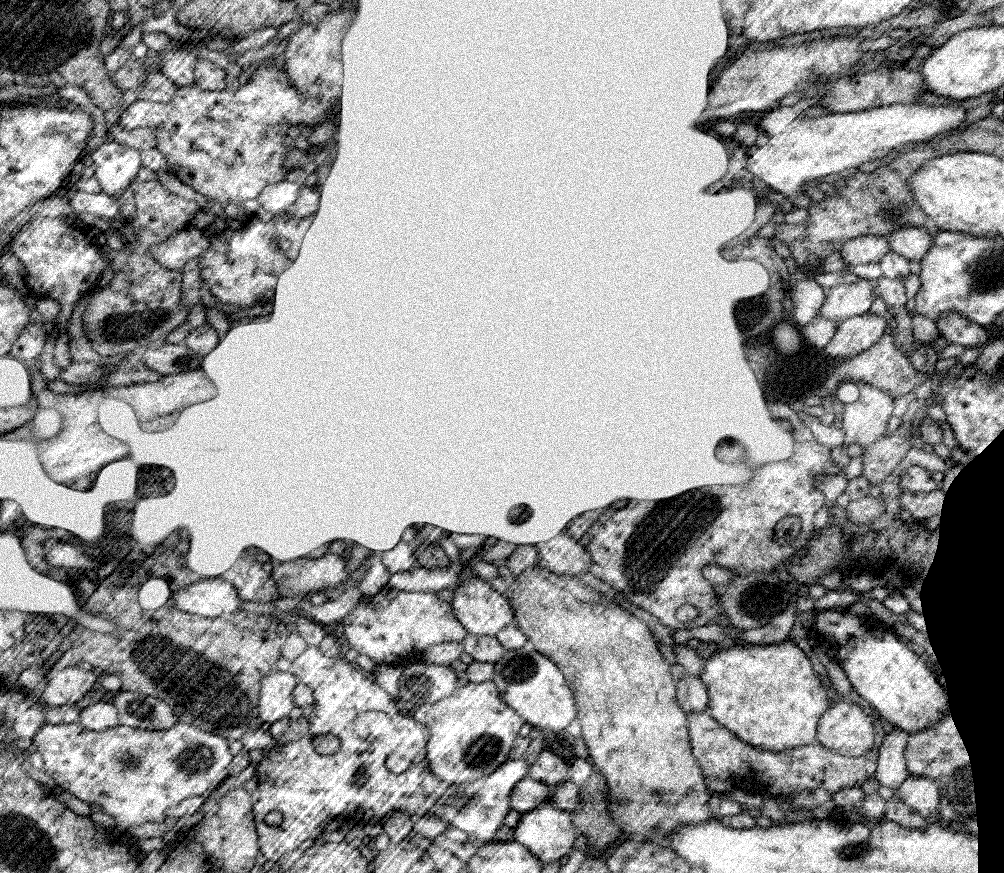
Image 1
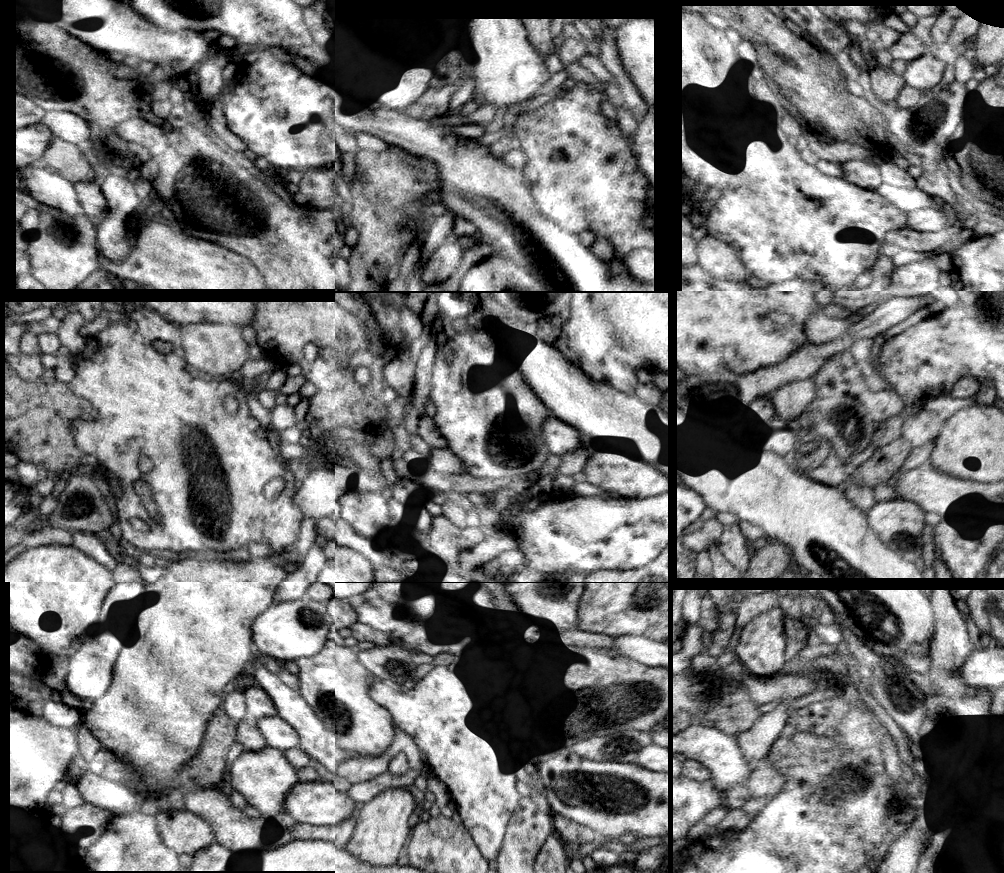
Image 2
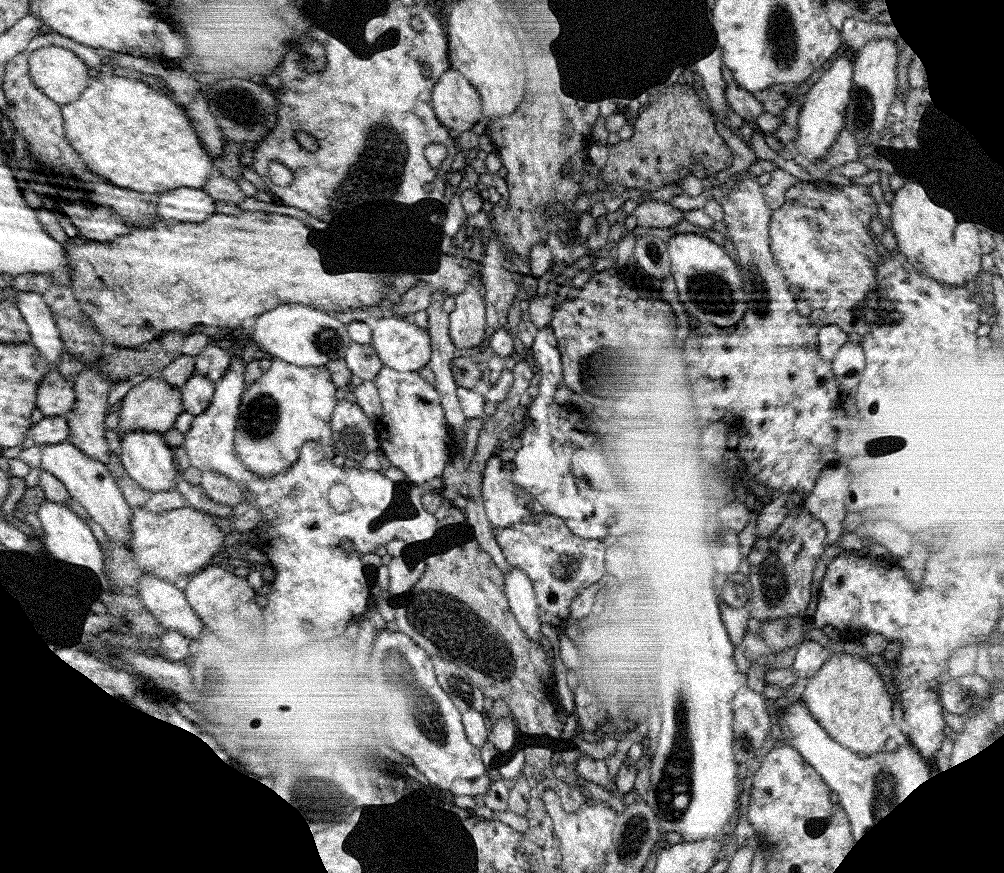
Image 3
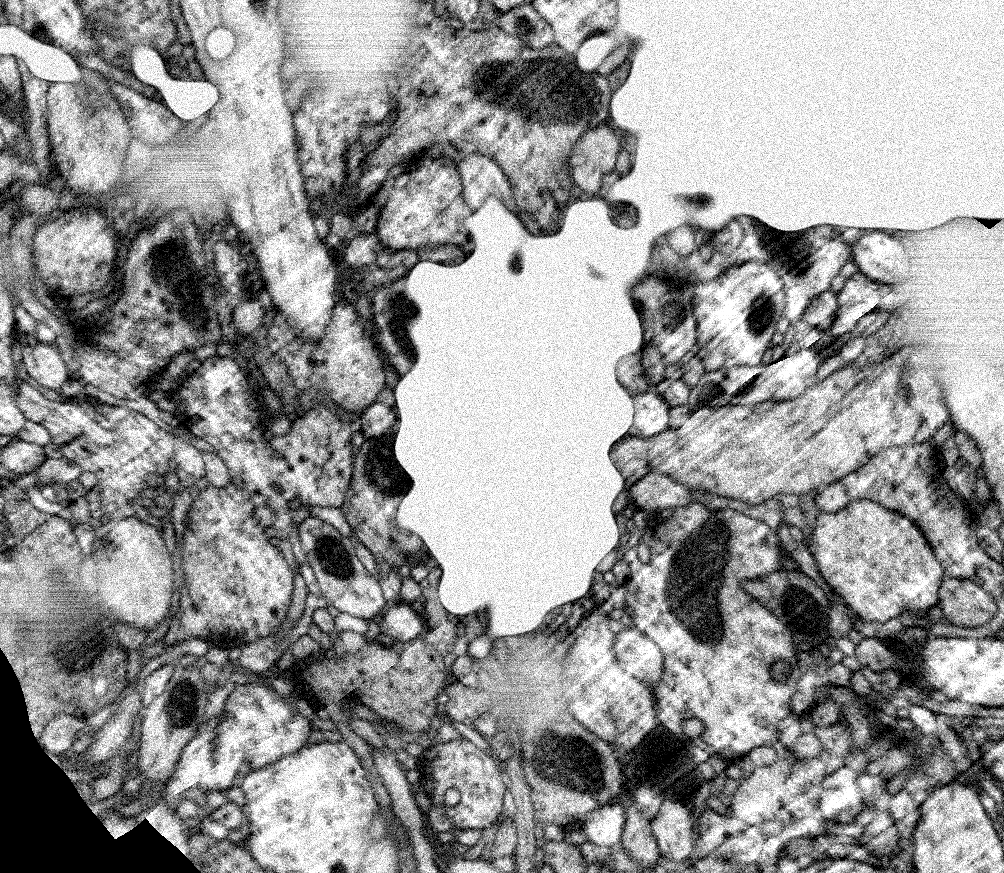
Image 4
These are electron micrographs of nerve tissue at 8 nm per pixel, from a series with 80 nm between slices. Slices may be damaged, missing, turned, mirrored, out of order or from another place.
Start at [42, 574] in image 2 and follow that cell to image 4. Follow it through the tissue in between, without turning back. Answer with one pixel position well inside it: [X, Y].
[874, 563]

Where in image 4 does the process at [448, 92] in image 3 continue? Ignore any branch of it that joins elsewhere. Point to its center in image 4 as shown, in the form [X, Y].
[637, 653]

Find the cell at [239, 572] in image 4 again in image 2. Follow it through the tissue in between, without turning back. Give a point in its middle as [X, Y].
[580, 170]

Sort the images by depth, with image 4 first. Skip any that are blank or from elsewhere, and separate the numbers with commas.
4, 1, 3, 2

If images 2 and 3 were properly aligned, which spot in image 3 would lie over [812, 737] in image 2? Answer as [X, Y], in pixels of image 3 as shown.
[557, 808]

